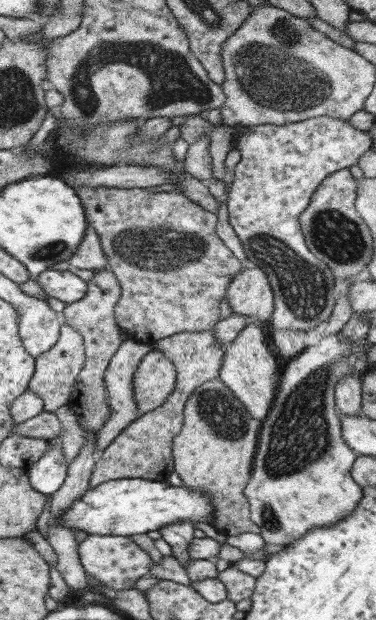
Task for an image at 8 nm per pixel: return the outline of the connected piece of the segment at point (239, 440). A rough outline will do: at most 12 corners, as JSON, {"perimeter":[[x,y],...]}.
{"perimeter":[[218,378],[195,387],[172,438],[211,528],[260,534],[243,487],[259,422]]}

